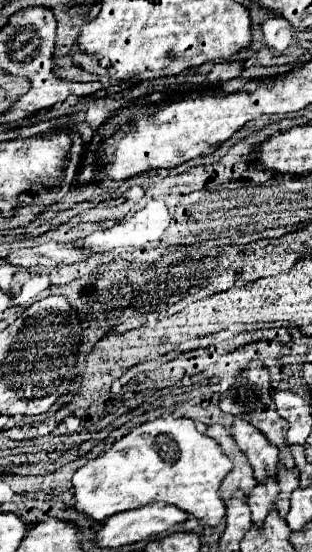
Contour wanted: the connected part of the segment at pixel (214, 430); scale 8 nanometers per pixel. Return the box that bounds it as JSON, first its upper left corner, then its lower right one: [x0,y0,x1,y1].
[205,424,257,502]

